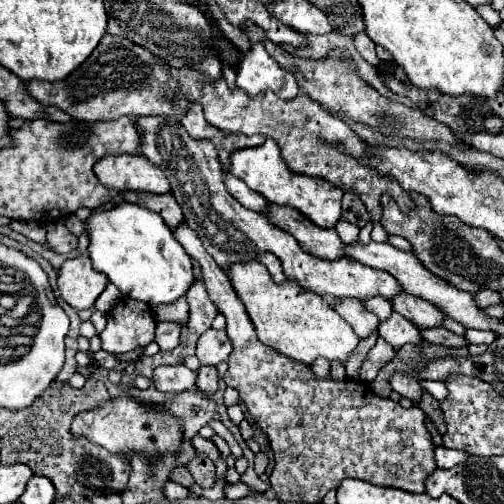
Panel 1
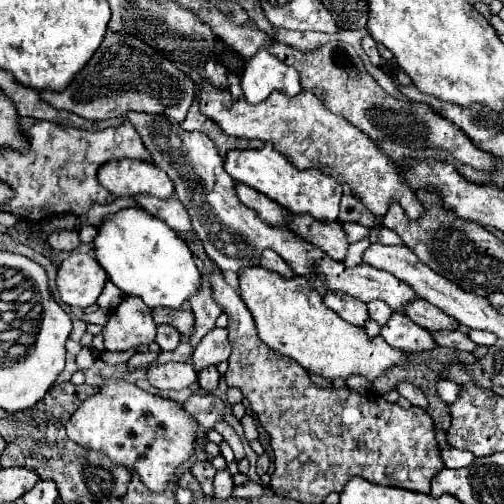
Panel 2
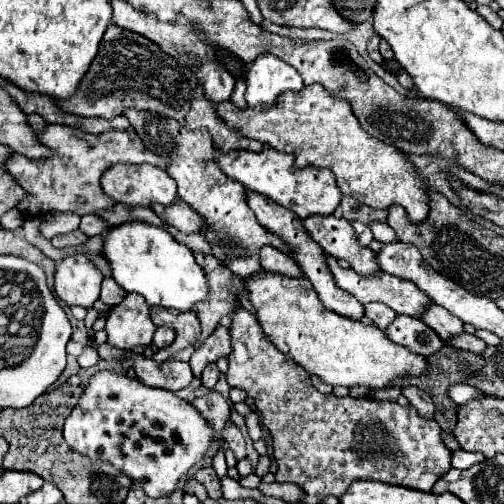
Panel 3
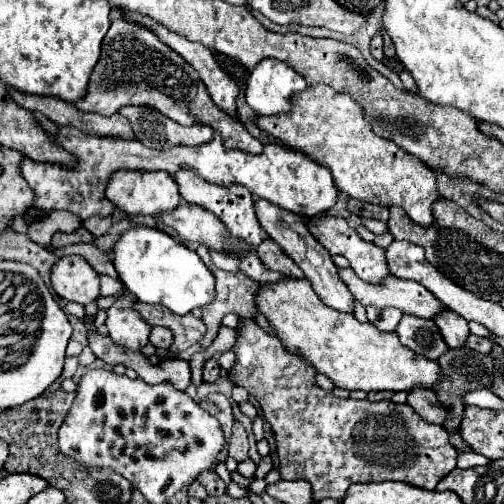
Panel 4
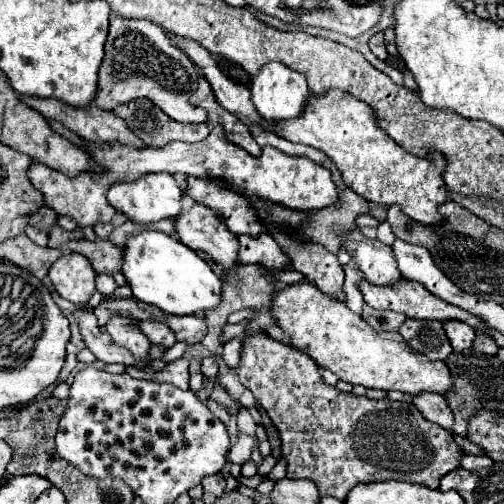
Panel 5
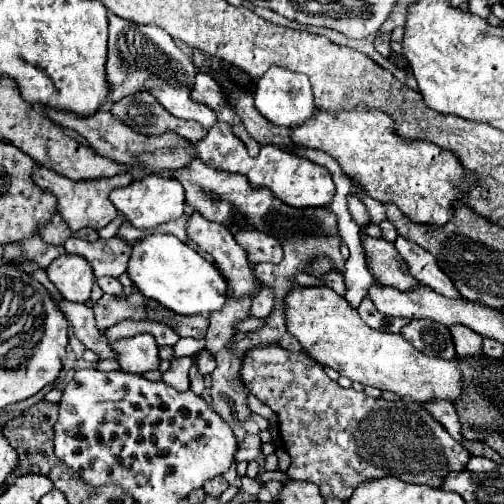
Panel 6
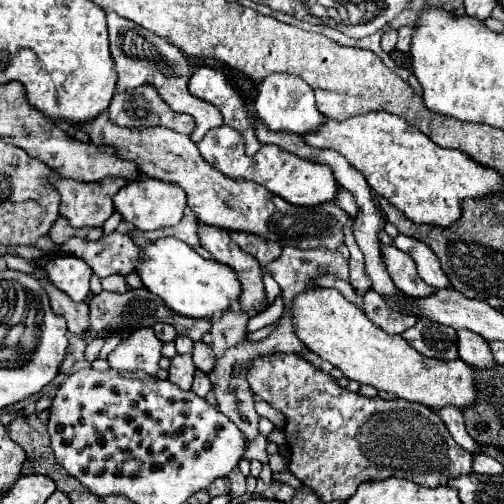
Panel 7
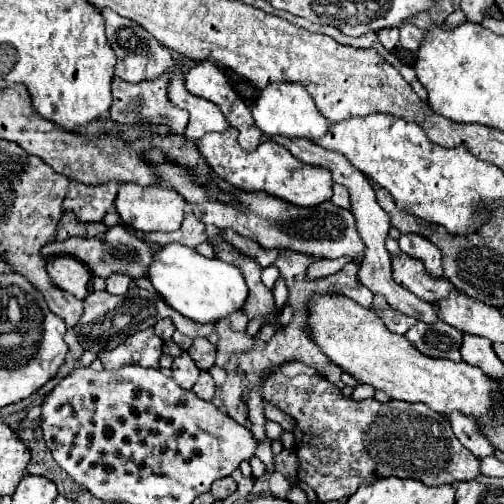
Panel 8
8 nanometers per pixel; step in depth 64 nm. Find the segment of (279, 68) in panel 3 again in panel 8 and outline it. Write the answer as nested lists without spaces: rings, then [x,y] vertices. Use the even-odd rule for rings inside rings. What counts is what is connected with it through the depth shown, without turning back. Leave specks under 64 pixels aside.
[[[276,82],[264,88],[256,106],[252,108],[252,116],[256,126],[262,130],[262,136],[266,138],[284,136],[284,138],[320,140],[330,128],[330,122],[316,110],[314,100],[308,96],[304,86],[288,84],[288,82]]]

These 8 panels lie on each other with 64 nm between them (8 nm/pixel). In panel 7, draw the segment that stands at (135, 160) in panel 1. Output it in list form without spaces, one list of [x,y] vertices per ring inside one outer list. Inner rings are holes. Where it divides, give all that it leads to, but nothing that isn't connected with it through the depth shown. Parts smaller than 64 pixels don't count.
[[[144,178],[144,180],[132,180],[124,188],[118,190],[114,196],[114,208],[122,214],[122,218],[130,224],[134,224],[138,230],[158,230],[158,228],[170,228],[176,226],[186,208],[186,192],[176,186],[168,184],[156,178]]]

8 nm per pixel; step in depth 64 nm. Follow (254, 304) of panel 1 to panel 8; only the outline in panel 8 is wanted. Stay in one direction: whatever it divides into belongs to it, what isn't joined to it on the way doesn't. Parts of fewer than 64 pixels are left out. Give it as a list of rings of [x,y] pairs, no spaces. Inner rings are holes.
[[[342,294],[314,296],[310,300],[308,324],[316,344],[334,364],[352,374],[358,382],[386,392],[392,400],[422,402],[446,416],[452,412],[460,412],[474,420],[492,416],[494,392],[500,390],[496,380],[488,378],[472,364],[424,356],[406,336],[388,332],[386,324],[372,308],[364,308]]]

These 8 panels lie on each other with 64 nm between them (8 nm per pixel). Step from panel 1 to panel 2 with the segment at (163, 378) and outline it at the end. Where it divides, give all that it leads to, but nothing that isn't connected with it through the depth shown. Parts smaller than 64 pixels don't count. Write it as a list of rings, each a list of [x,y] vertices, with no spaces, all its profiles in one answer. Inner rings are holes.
[[[168,362],[168,364],[152,364],[146,372],[148,382],[158,390],[182,390],[196,382],[194,368],[186,362]]]

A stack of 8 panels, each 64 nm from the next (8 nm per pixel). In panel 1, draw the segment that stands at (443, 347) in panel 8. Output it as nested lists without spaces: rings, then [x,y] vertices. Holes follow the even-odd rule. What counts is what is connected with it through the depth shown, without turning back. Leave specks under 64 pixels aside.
[[[392,312],[392,316],[378,326],[378,332],[394,350],[400,350],[406,344],[422,344],[424,342],[416,324],[408,322],[398,312]]]

